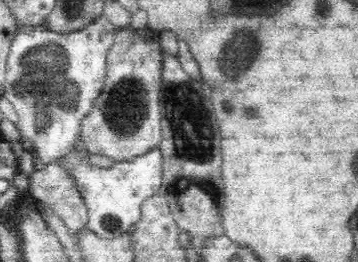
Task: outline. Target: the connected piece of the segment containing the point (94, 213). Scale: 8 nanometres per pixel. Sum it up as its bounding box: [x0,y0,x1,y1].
[47,138,162,241]

